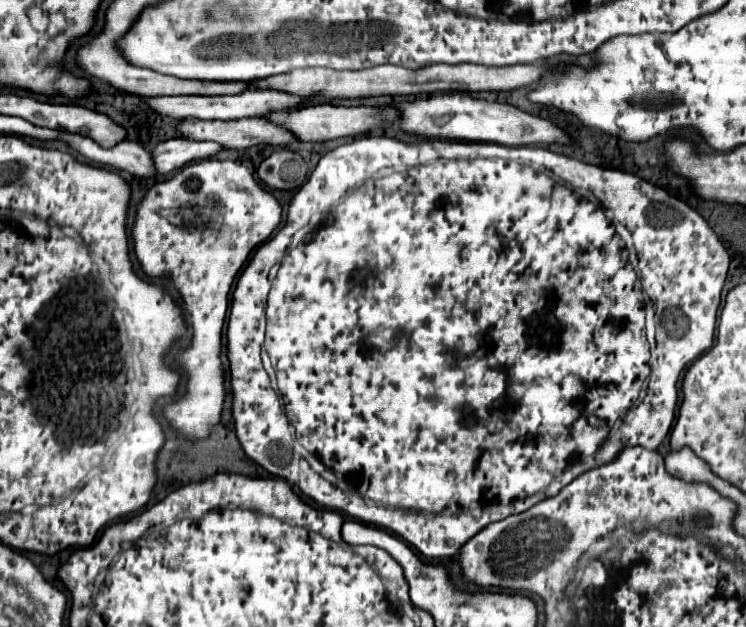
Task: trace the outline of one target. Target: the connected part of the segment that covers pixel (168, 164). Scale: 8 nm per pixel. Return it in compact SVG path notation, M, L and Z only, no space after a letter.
M171 138L171 140L159 142L153 148L151 158L157 174L171 174L183 168L187 162L211 158L219 150L221 148L215 142L193 142L183 138Z

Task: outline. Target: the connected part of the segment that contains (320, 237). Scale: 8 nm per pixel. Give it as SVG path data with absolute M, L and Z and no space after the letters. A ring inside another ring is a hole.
M385 135L356 139L351 144L343 144L327 152L319 160L309 180L291 200L283 230L279 230L279 234L267 244L259 246L253 260L237 280L227 324L227 358L231 368L237 438L251 460L261 464L273 476L295 484L305 496L323 508L387 528L415 546L429 560L451 558L487 524L529 510L537 504L539 494L543 496L541 500L557 494L589 468L611 462L623 448L643 446L647 450L657 450L675 418L679 402L677 382L681 372L713 344L715 318L727 270L729 254L703 216L679 198L669 196L665 190L635 174L605 170L602 166L549 151L547 147L457 143L456 140L439 138L426 142L415 139L409 143ZM645 378L646 387L641 389ZM599 448L601 456L597 456L595 462L589 462L589 456L593 456ZM321 467L345 474L339 480L347 480L349 484L351 480L359 480L359 496L347 494L323 480ZM363 494L375 504L367 504ZM449 512L473 512L475 518L451 518Z

